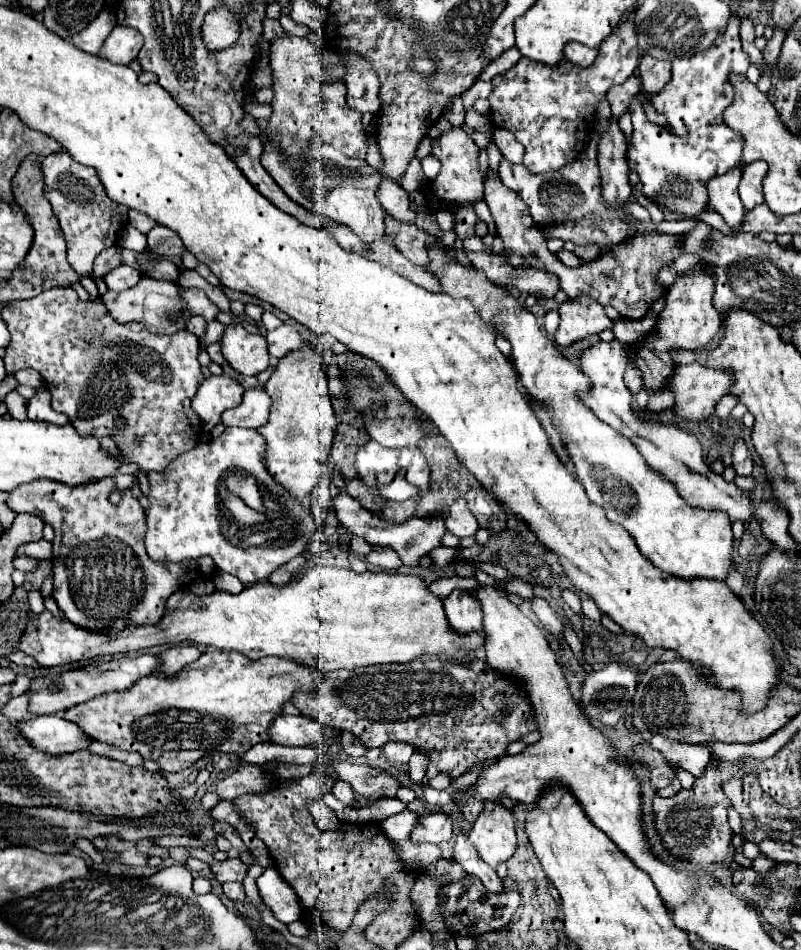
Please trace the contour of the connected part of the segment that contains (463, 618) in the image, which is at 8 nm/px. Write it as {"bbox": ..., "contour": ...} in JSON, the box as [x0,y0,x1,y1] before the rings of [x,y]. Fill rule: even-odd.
{"bbox":[444,589,482,635],"contour":[[[454,589],[444,599],[444,611],[452,629],[460,635],[482,629],[482,607],[480,601],[466,589]]]}

